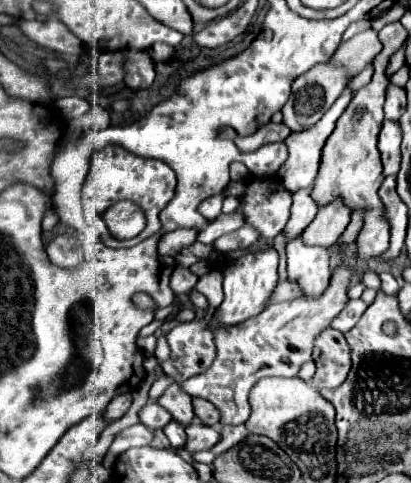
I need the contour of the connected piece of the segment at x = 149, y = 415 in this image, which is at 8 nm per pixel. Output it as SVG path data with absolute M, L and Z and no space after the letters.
M149 403L149 405L145 405L143 409L141 409L141 413L139 413L139 417L141 417L141 423L145 425L145 427L149 427L149 429L163 429L169 421L171 421L171 415L167 413L167 409L163 409L159 403Z

